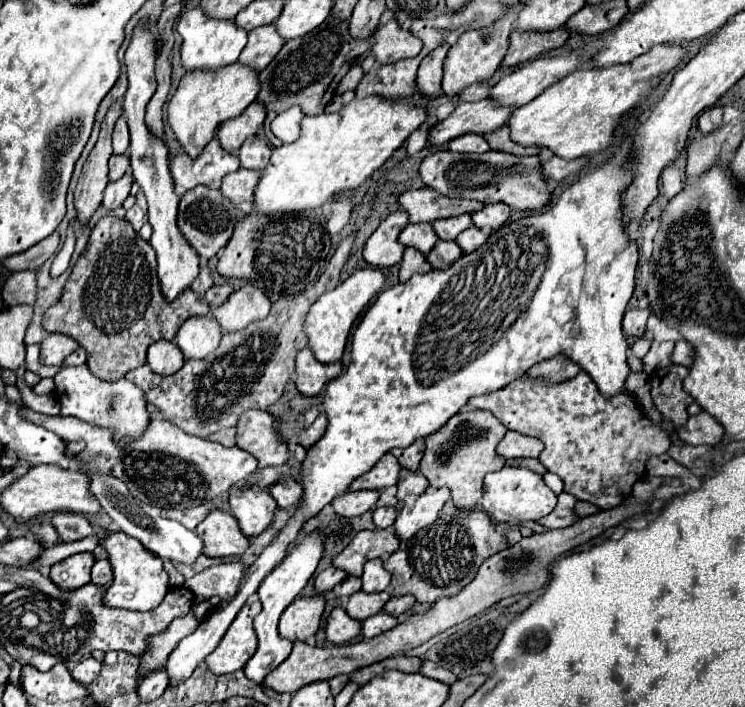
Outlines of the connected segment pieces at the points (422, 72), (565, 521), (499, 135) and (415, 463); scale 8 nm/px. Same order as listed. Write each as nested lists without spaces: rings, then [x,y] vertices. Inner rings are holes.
[[[443,43],[435,51],[431,51],[419,65],[417,73],[417,87],[425,99],[435,99],[441,93],[441,79],[443,79],[443,59],[449,51],[449,45]]]
[[[561,493],[559,495],[559,503],[557,507],[551,511],[551,515],[541,517],[537,523],[543,525],[545,529],[561,529],[561,527],[569,527],[577,521],[577,515],[573,513],[573,505],[577,503],[575,497],[571,497],[569,493]]]
[[[503,125],[503,127],[499,127],[499,129],[491,131],[491,133],[487,133],[487,135],[485,135],[485,141],[489,143],[489,147],[491,147],[493,151],[513,153],[513,155],[517,155],[517,157],[525,157],[525,155],[537,155],[537,153],[539,153],[539,149],[535,149],[535,147],[521,147],[521,145],[511,143],[507,125]]]
[[[419,439],[419,441],[415,441],[413,445],[409,445],[405,449],[391,449],[391,453],[397,457],[399,465],[403,469],[409,469],[409,471],[419,469],[419,461],[423,457],[423,451],[425,451],[425,439]]]

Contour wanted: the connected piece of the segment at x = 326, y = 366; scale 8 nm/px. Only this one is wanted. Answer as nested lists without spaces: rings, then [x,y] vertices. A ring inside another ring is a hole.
[[[301,349],[297,353],[297,389],[307,395],[315,397],[321,389],[341,373],[341,363],[319,363],[309,349]]]

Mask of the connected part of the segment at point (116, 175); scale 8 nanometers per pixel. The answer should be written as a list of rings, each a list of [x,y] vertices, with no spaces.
[[[113,155],[109,161],[109,181],[121,179],[129,169],[129,157],[127,155]]]

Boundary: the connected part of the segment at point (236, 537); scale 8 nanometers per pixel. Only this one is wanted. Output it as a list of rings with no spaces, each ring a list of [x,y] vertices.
[[[213,509],[197,525],[195,533],[203,541],[203,555],[207,557],[229,557],[241,555],[249,547],[249,539],[241,533],[231,513]]]

